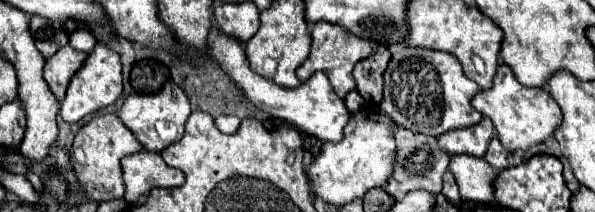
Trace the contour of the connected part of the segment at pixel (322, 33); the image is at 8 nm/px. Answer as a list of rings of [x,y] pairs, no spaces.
[[[314,23],[312,25],[312,51],[308,55],[308,59],[296,69],[296,75],[300,81],[310,79],[316,71],[326,73],[326,77],[330,79],[334,91],[338,97],[346,97],[348,91],[352,91],[356,87],[354,77],[352,77],[352,69],[360,59],[366,59],[372,53],[372,41],[356,37],[354,33],[348,33],[346,29],[340,29],[340,25],[332,25],[332,23]]]

